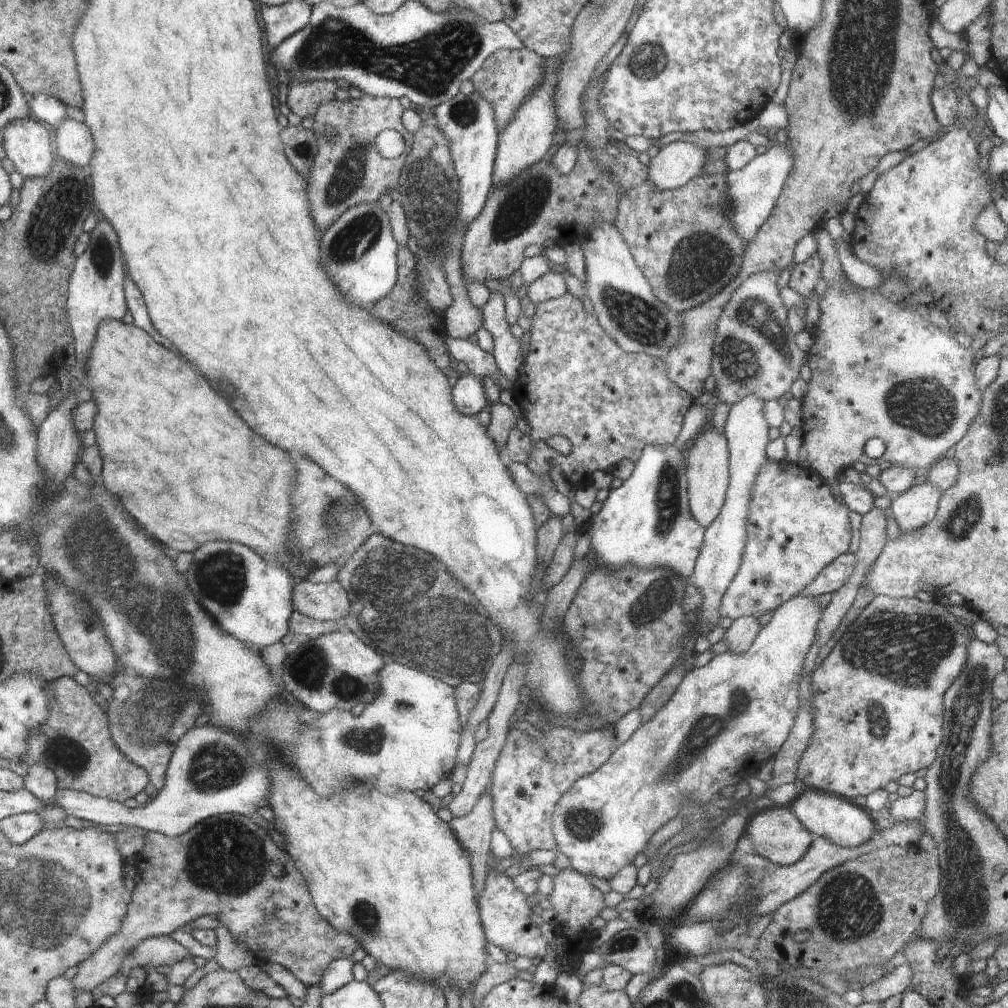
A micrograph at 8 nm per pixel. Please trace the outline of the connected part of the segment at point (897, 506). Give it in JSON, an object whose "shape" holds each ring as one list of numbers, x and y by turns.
{"shape":[[930,483,912,485,906,492,891,498,888,510,904,533,911,533,934,520,942,491]]}

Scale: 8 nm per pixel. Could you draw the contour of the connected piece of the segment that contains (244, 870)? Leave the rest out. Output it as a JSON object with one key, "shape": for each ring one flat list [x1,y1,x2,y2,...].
{"shape":[[236,813,214,815,212,818,208,818,202,823,198,823,196,827,180,837,171,837,162,833,157,833,156,831,148,831,144,847,136,856,135,872,138,873,142,880,132,889,132,898,126,920,123,921,123,926,116,935,111,937,110,940,108,940,106,944,94,954,94,956,80,964,78,971,76,971,76,975,71,979,75,998,79,993,92,993,92,990,94,990,98,984,104,982,104,980,108,980,108,978,112,978,114,974,119,972,119,968,127,958,127,954,134,947,137,947,145,938,168,937,170,933,185,928,188,926,189,922,192,922,192,920,196,920,196,918,204,916,205,914,215,914,215,916,218,917,218,920,228,926,234,936,238,938,238,941,246,945,246,949,253,954,254,960,256,960,256,964,253,965,259,967,262,962,266,962,266,964,274,963,283,966,307,987,318,985,322,980,324,971,333,960,336,960,337,958,350,958,359,946,357,940,352,935,344,934,343,932,336,930,327,920,321,918,318,909,315,907,316,902,311,897,312,893,308,890,308,881,302,878,301,871,297,866,294,866,292,857,287,852,282,852,282,850,274,844,274,840,268,836,268,832,266,832,264,828,260,828,256,822,252,822,250,818,246,818,244,815]]}

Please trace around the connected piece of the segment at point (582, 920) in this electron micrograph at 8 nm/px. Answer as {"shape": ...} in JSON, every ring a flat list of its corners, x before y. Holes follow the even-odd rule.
{"shape":[[570,866,562,870,558,875,552,876,554,881,554,889,551,893,549,903,556,912,555,919,555,942,553,950,556,952,556,958,562,957,568,964,570,960,574,960,574,968,578,967,579,958,588,950,592,938,592,928,590,928,590,920,602,910,602,891,596,890,584,875],[566,946,570,948,566,955,562,952,566,950]]}

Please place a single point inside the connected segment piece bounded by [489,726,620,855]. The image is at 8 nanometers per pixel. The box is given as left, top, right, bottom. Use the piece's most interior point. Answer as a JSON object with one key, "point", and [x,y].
{"point":[526,783]}

